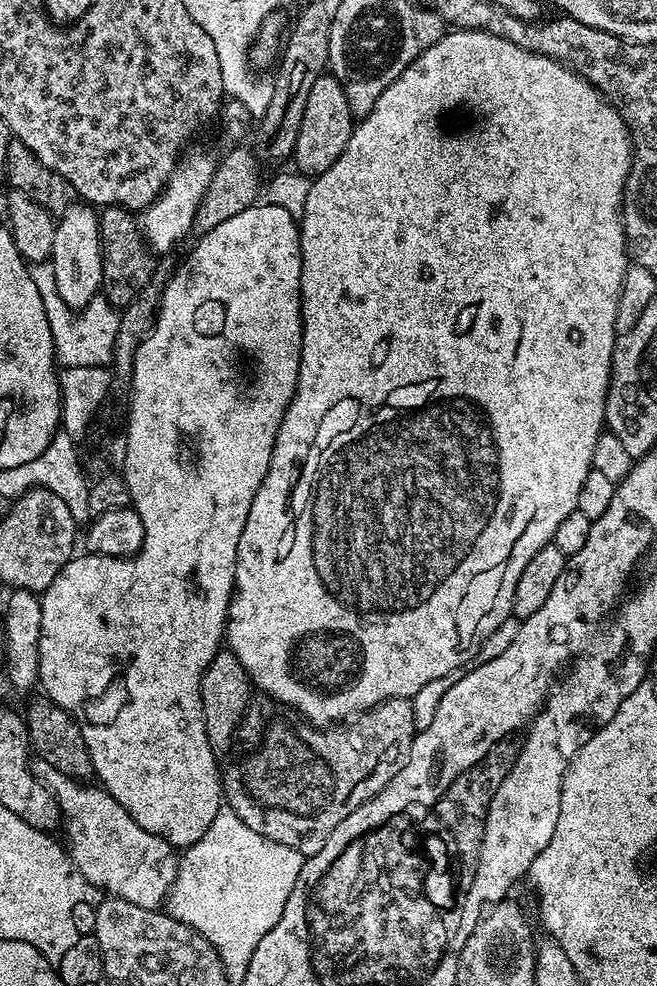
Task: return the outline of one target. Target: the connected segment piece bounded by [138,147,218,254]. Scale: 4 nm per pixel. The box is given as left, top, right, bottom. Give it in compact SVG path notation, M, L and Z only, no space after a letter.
M194 148L181 155L160 197L139 213L140 231L153 253L170 251L188 231L190 233L193 231L196 211L216 173L217 157L215 155L212 157L204 148Z

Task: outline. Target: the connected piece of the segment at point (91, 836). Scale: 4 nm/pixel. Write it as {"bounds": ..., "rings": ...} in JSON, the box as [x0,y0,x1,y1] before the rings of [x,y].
{"bounds":[31,758,177,909],"rings":[[[39,758],[33,759],[31,766],[37,780],[52,791],[58,802],[68,856],[82,870],[82,878],[86,878],[88,885],[101,888],[109,897],[134,902],[134,906],[159,909],[174,886],[177,849],[169,841],[150,834],[150,830],[142,830],[120,801],[103,787],[84,788],[88,786],[54,770],[50,762]]]}

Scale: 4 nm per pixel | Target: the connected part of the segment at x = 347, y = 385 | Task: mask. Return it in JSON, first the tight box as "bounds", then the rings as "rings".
{"bounds":[226,30,632,726],"rings":[[[448,30],[448,31],[445,31],[445,34],[444,34],[444,36],[443,36],[443,38],[441,38],[441,39],[440,39],[440,40],[439,40],[439,41],[438,41],[438,42],[434,42],[434,46],[430,46],[430,50],[426,50],[426,51],[425,51],[425,52],[423,52],[423,53],[422,53],[422,55],[421,55],[421,56],[420,56],[420,57],[418,57],[418,59],[417,59],[417,60],[416,60],[416,61],[414,61],[414,63],[412,63],[412,65],[411,65],[411,66],[410,66],[410,67],[409,67],[409,68],[407,68],[407,69],[406,69],[406,70],[402,70],[402,74],[401,74],[401,75],[400,75],[400,76],[399,76],[399,78],[397,78],[397,79],[396,79],[396,80],[395,80],[395,82],[393,82],[393,84],[391,84],[391,85],[390,85],[390,86],[386,86],[386,90],[385,90],[385,91],[384,91],[384,93],[383,93],[383,94],[382,94],[382,98],[378,98],[378,102],[377,102],[377,103],[376,103],[376,105],[375,105],[375,106],[374,106],[374,110],[370,110],[370,114],[366,114],[366,115],[365,115],[365,116],[363,116],[363,118],[362,118],[362,119],[361,119],[361,120],[360,120],[360,121],[359,121],[359,123],[357,123],[357,124],[356,124],[356,125],[355,125],[355,127],[353,127],[353,129],[352,129],[352,137],[351,137],[351,138],[350,138],[350,142],[346,142],[346,150],[342,150],[342,154],[341,154],[341,155],[340,155],[340,157],[339,157],[339,158],[338,158],[338,162],[334,162],[334,166],[330,166],[330,170],[326,170],[326,171],[325,171],[325,172],[324,172],[324,173],[323,173],[323,174],[322,174],[322,175],[321,175],[321,176],[317,176],[317,177],[315,177],[315,179],[313,179],[313,180],[312,180],[312,185],[311,185],[311,186],[310,186],[310,194],[306,194],[306,206],[305,206],[305,207],[304,207],[304,210],[303,210],[303,213],[302,213],[302,215],[301,215],[301,216],[300,216],[300,217],[299,217],[299,220],[298,220],[298,227],[299,227],[299,230],[300,230],[300,317],[301,317],[301,318],[302,318],[302,358],[301,358],[301,359],[300,359],[300,373],[299,373],[299,374],[298,374],[298,386],[297,386],[297,387],[296,387],[296,393],[295,393],[295,394],[294,394],[294,398],[293,398],[293,399],[292,399],[292,401],[291,401],[291,402],[290,402],[290,406],[289,406],[289,407],[288,407],[288,409],[287,409],[287,410],[286,410],[286,414],[285,414],[285,415],[284,415],[284,418],[283,418],[283,420],[282,420],[282,426],[281,426],[281,427],[280,427],[280,430],[279,430],[279,432],[278,432],[278,438],[277,438],[277,439],[276,439],[276,441],[275,441],[275,442],[274,442],[274,454],[273,454],[273,455],[272,455],[272,457],[271,457],[271,458],[270,458],[270,466],[269,466],[269,467],[268,467],[268,473],[267,473],[267,474],[266,474],[266,478],[262,478],[262,486],[258,486],[258,494],[257,494],[257,495],[256,495],[256,497],[255,497],[255,498],[254,498],[254,502],[250,502],[250,514],[246,514],[246,526],[242,526],[242,538],[238,538],[238,546],[237,546],[237,547],[236,547],[236,587],[235,587],[235,588],[233,588],[233,590],[232,590],[232,604],[231,604],[231,605],[230,605],[230,606],[229,606],[229,607],[228,607],[228,623],[227,623],[227,625],[226,625],[226,644],[227,644],[227,647],[228,647],[228,648],[229,648],[229,649],[230,649],[230,651],[232,651],[232,652],[233,652],[233,653],[234,653],[234,654],[235,654],[235,655],[236,655],[236,657],[237,657],[237,658],[238,658],[238,662],[242,662],[242,666],[243,666],[243,667],[244,667],[244,669],[245,669],[245,670],[246,670],[246,674],[247,674],[247,675],[248,675],[248,678],[249,678],[249,681],[251,681],[251,683],[252,683],[252,684],[253,684],[253,685],[254,685],[254,688],[255,688],[255,691],[256,691],[256,692],[257,692],[257,693],[260,693],[260,694],[263,694],[263,695],[265,695],[265,696],[270,696],[270,697],[272,697],[272,699],[274,699],[274,700],[276,700],[276,701],[277,701],[277,702],[279,702],[279,703],[280,703],[280,704],[283,704],[283,705],[284,705],[284,707],[285,707],[285,708],[291,708],[291,709],[292,709],[292,711],[294,711],[294,712],[299,712],[299,713],[300,713],[300,715],[301,715],[301,717],[303,717],[303,719],[304,719],[304,720],[305,720],[305,721],[307,721],[307,723],[309,723],[309,724],[311,724],[311,725],[313,725],[313,726],[331,726],[331,725],[334,725],[334,724],[339,724],[339,723],[341,723],[341,722],[344,722],[344,721],[347,721],[347,720],[348,720],[348,719],[349,719],[349,717],[351,717],[351,716],[352,716],[352,715],[353,715],[353,714],[359,714],[359,713],[362,713],[362,712],[364,712],[364,711],[366,711],[366,710],[367,710],[367,709],[368,709],[368,708],[372,708],[372,707],[373,707],[373,706],[374,706],[374,705],[376,705],[376,704],[380,704],[380,703],[381,703],[381,702],[383,702],[383,701],[384,701],[384,700],[389,700],[389,699],[390,699],[390,698],[394,698],[394,697],[395,697],[395,696],[402,696],[402,697],[405,697],[405,698],[411,698],[411,697],[413,697],[413,696],[416,696],[416,695],[417,695],[417,694],[418,694],[418,690],[422,690],[422,686],[426,686],[426,682],[434,682],[434,678],[442,678],[442,674],[450,674],[450,670],[458,670],[458,669],[459,669],[459,668],[464,668],[464,667],[465,667],[465,665],[467,665],[467,664],[468,664],[468,663],[469,663],[469,661],[468,661],[468,662],[467,662],[467,660],[468,660],[468,659],[470,659],[470,658],[471,658],[471,656],[473,656],[473,657],[475,657],[475,656],[476,656],[476,655],[477,655],[477,653],[479,653],[479,650],[480,650],[480,647],[481,647],[481,646],[482,646],[482,642],[486,642],[486,638],[490,638],[490,634],[494,634],[494,630],[498,630],[498,626],[502,626],[502,622],[506,622],[506,621],[507,621],[507,620],[508,620],[508,619],[509,619],[509,618],[510,618],[510,617],[511,617],[511,616],[512,616],[512,599],[513,599],[513,598],[514,598],[514,586],[518,586],[518,578],[519,578],[519,577],[520,577],[520,575],[521,575],[521,574],[522,574],[522,570],[526,570],[526,562],[530,562],[530,558],[534,558],[534,554],[538,554],[538,550],[542,550],[542,546],[546,546],[546,545],[547,545],[547,544],[550,544],[550,543],[553,543],[553,540],[554,540],[554,537],[555,537],[555,534],[556,534],[556,531],[557,531],[557,530],[558,530],[558,526],[559,526],[559,524],[560,524],[560,523],[562,523],[562,522],[563,522],[563,521],[564,521],[564,519],[565,519],[565,518],[566,518],[566,514],[570,514],[570,513],[571,513],[571,512],[574,512],[574,511],[576,511],[576,503],[577,503],[577,502],[578,502],[578,490],[582,490],[582,482],[586,482],[586,474],[587,474],[587,473],[588,473],[588,472],[591,472],[591,471],[592,471],[592,455],[593,455],[593,454],[594,454],[594,442],[598,442],[598,438],[599,438],[599,437],[600,437],[600,433],[601,433],[601,432],[603,432],[603,431],[605,431],[605,428],[606,428],[606,425],[605,425],[605,423],[604,423],[604,411],[605,411],[605,410],[606,410],[606,394],[607,394],[607,393],[608,393],[608,383],[609,383],[609,382],[610,382],[610,378],[611,378],[611,377],[612,377],[612,355],[613,355],[613,354],[614,354],[614,346],[615,346],[615,345],[616,345],[616,337],[617,337],[617,335],[618,335],[618,333],[617,333],[617,330],[616,330],[616,315],[617,315],[617,314],[618,314],[618,298],[619,298],[619,297],[620,297],[620,291],[621,291],[621,290],[622,290],[622,282],[623,282],[623,281],[624,281],[624,275],[625,275],[625,274],[626,274],[626,270],[627,270],[627,269],[628,269],[628,267],[629,267],[629,266],[630,266],[630,257],[629,257],[629,255],[628,255],[628,246],[627,246],[627,244],[625,244],[625,242],[624,242],[624,221],[623,221],[623,220],[621,220],[621,219],[620,219],[620,205],[621,205],[621,204],[623,204],[623,202],[624,202],[624,184],[625,184],[625,183],[626,183],[626,182],[627,182],[627,181],[628,181],[628,171],[629,171],[629,170],[630,170],[630,166],[631,166],[631,165],[632,165],[632,135],[630,135],[630,134],[629,134],[629,132],[628,132],[628,127],[627,127],[627,126],[626,126],[626,122],[625,122],[625,121],[624,121],[624,119],[623,119],[623,118],[622,118],[622,117],[620,117],[620,111],[619,111],[619,110],[617,110],[617,108],[616,108],[616,107],[614,107],[614,106],[613,106],[613,105],[612,105],[612,104],[610,104],[610,103],[608,103],[608,101],[607,101],[607,100],[605,100],[605,98],[604,98],[604,95],[602,95],[602,93],[601,93],[601,92],[599,92],[599,91],[598,91],[598,89],[597,89],[597,88],[596,88],[596,87],[595,87],[595,86],[594,86],[594,85],[593,85],[593,84],[591,84],[591,83],[590,83],[590,82],[586,82],[586,81],[585,81],[585,80],[583,80],[583,78],[581,78],[581,76],[579,76],[579,74],[578,74],[578,73],[577,73],[577,72],[572,72],[572,71],[570,71],[570,69],[569,69],[569,68],[565,68],[565,67],[564,67],[564,65],[563,65],[563,64],[561,64],[561,63],[560,63],[560,61],[558,61],[558,60],[554,60],[554,59],[552,59],[552,57],[550,57],[550,56],[545,56],[545,55],[544,55],[544,53],[542,53],[542,52],[531,52],[531,51],[530,51],[530,50],[526,50],[526,49],[525,49],[525,48],[523,48],[523,47],[522,47],[522,46],[514,46],[514,42],[506,42],[506,38],[498,38],[498,37],[497,37],[497,36],[495,36],[495,35],[494,35],[494,34],[486,34],[486,33],[485,33],[485,32],[465,32],[465,31],[463,31],[463,30]]]}

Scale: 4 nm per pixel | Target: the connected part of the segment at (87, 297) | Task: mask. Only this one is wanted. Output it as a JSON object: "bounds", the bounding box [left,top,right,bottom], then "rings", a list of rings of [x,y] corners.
{"bounds":[50,202,104,308],"rings":[[[87,202],[74,203],[56,220],[54,250],[50,263],[54,270],[58,294],[68,308],[84,308],[101,291],[104,282],[104,251],[100,241],[100,218],[93,205]]]}

